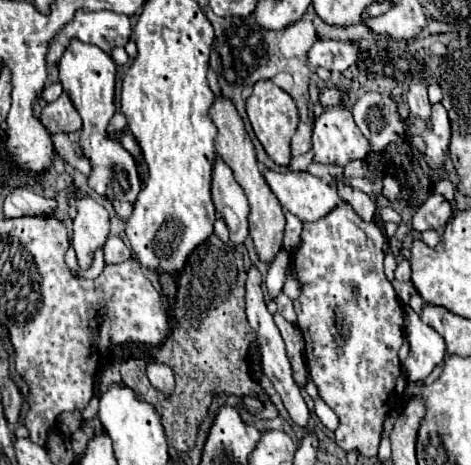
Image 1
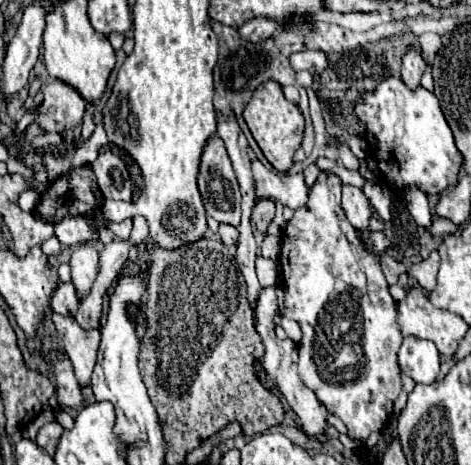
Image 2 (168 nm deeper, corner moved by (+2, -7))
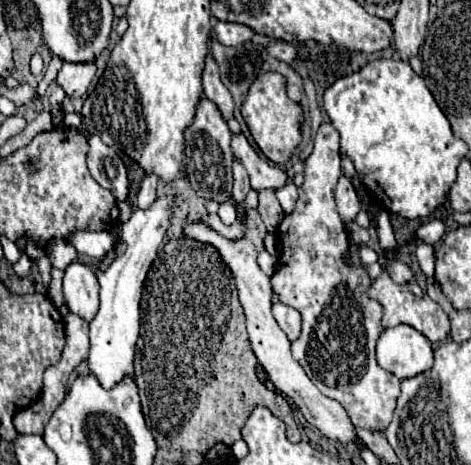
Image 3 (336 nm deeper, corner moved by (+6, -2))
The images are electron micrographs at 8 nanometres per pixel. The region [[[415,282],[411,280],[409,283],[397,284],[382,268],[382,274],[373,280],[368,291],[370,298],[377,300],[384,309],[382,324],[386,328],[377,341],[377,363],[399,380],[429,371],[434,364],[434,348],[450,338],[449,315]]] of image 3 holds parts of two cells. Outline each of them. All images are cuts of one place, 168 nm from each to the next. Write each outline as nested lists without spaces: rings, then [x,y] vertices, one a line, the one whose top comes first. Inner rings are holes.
[[[382,268],[382,274],[378,279],[373,280],[369,287],[370,298],[377,300],[383,307],[382,324],[386,328],[397,327],[397,325],[410,325],[423,333],[433,346],[443,344],[450,338],[451,322],[449,315],[439,306],[436,301],[430,299],[427,292],[423,291],[416,281],[411,280],[409,283],[397,284],[389,278],[388,272]]]
[[[410,325],[385,328],[377,341],[377,363],[399,380],[409,379],[433,367],[434,348],[423,333]]]

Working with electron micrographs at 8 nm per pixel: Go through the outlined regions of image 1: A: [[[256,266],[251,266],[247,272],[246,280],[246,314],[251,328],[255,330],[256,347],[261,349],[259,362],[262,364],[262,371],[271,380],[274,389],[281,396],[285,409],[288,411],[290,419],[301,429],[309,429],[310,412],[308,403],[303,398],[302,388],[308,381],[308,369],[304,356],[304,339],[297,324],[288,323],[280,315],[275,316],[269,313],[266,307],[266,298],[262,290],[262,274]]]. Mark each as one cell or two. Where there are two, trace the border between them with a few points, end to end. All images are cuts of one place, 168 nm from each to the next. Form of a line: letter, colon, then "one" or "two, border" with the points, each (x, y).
A: two, border (274, 316), (274, 323), (281, 334), (286, 357), (293, 371), (292, 376), (301, 388)

